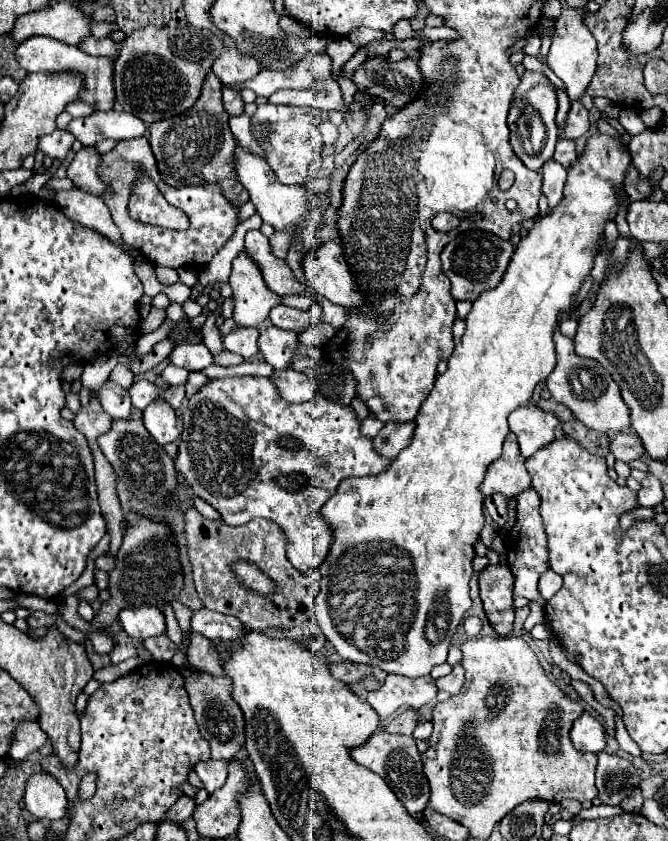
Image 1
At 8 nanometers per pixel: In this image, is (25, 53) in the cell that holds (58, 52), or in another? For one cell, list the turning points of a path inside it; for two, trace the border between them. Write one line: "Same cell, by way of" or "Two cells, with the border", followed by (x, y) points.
Same cell, by way of (39, 45)

